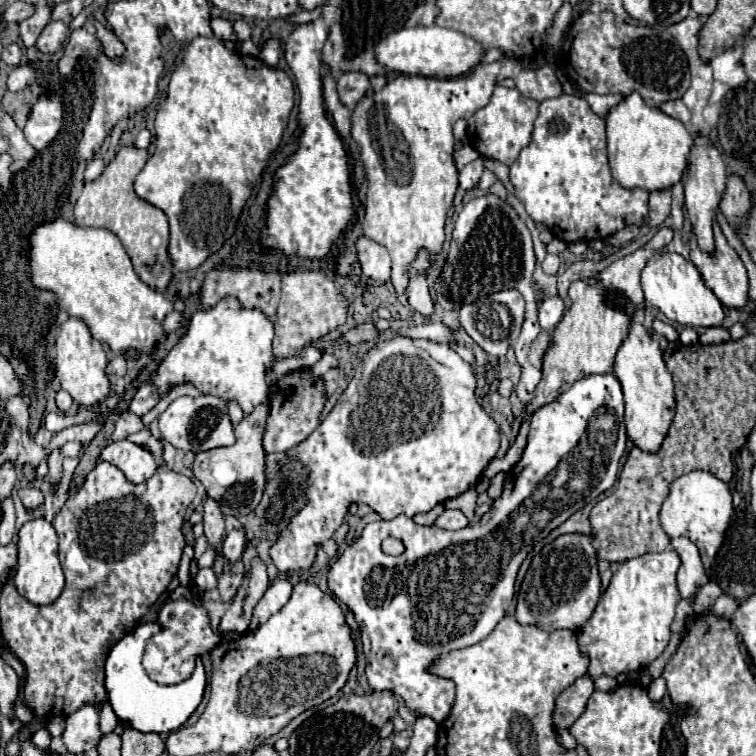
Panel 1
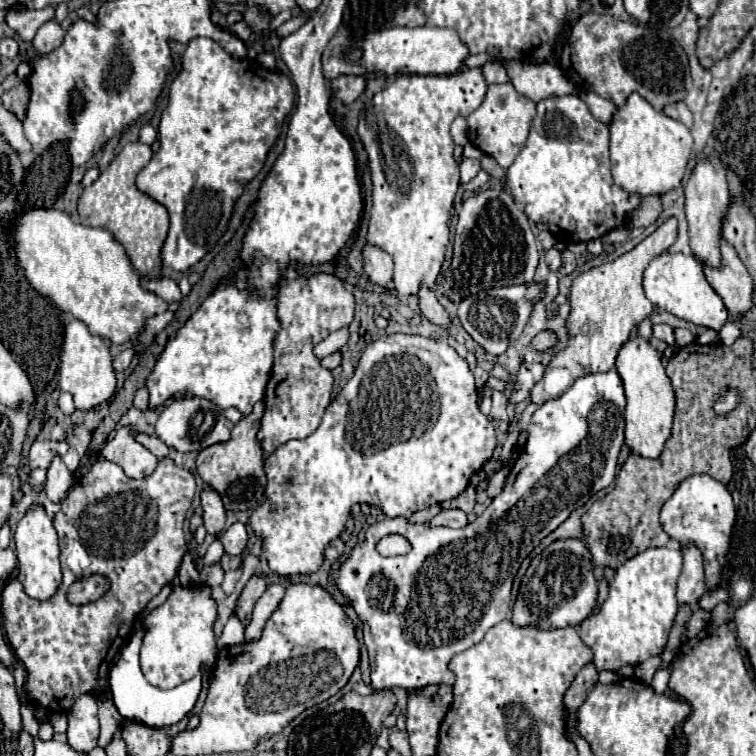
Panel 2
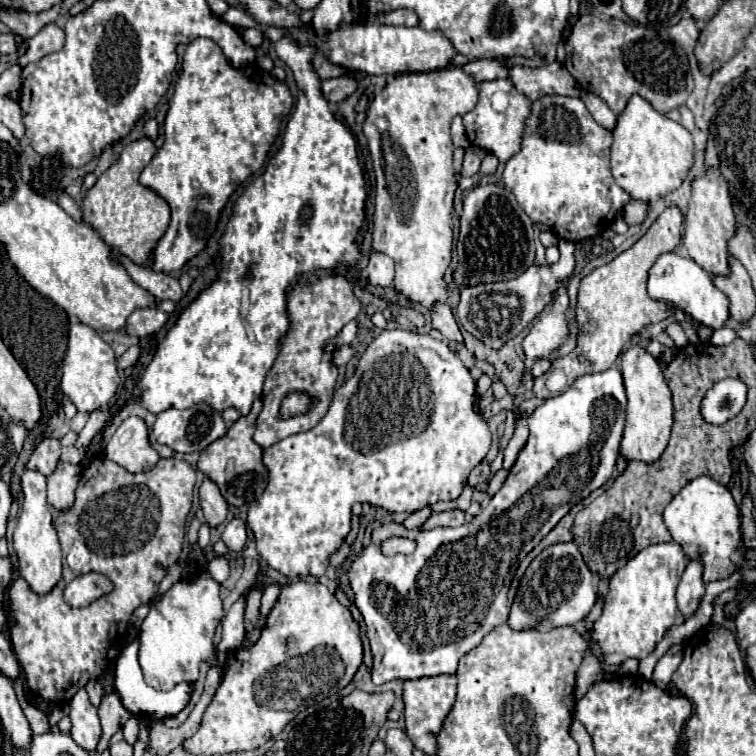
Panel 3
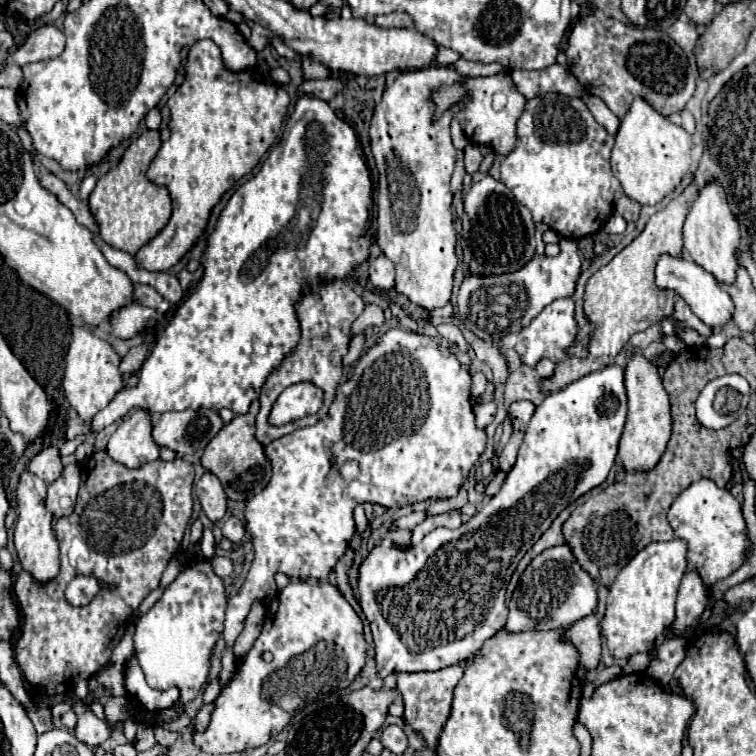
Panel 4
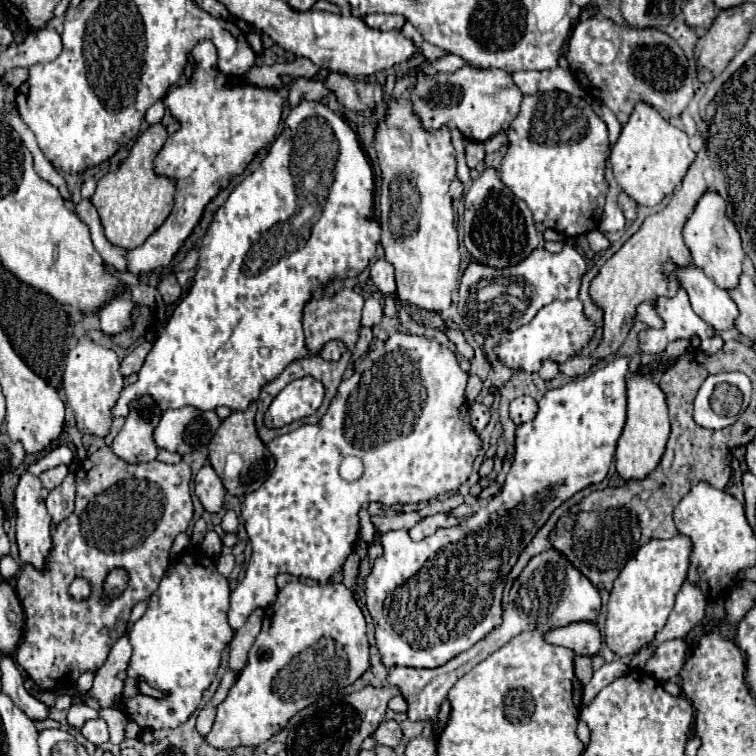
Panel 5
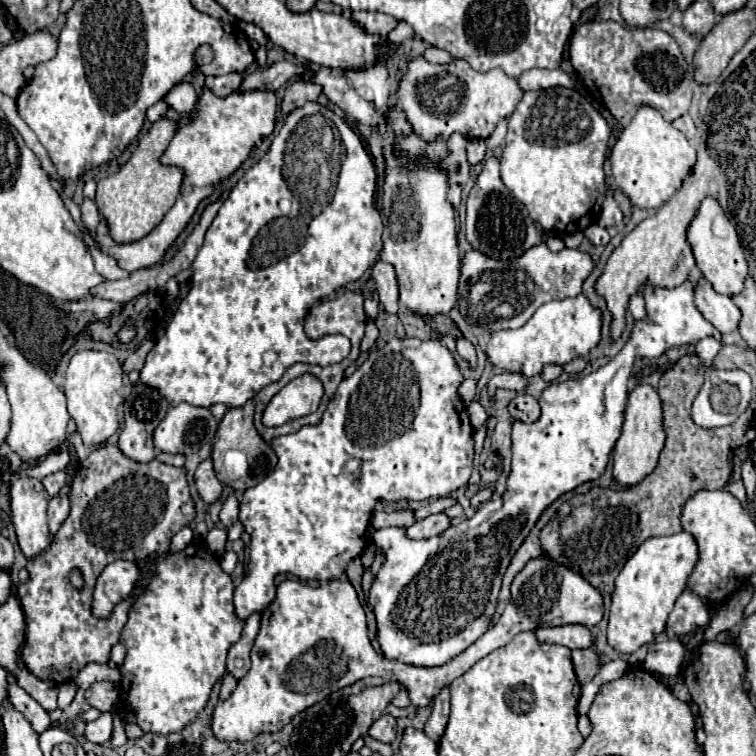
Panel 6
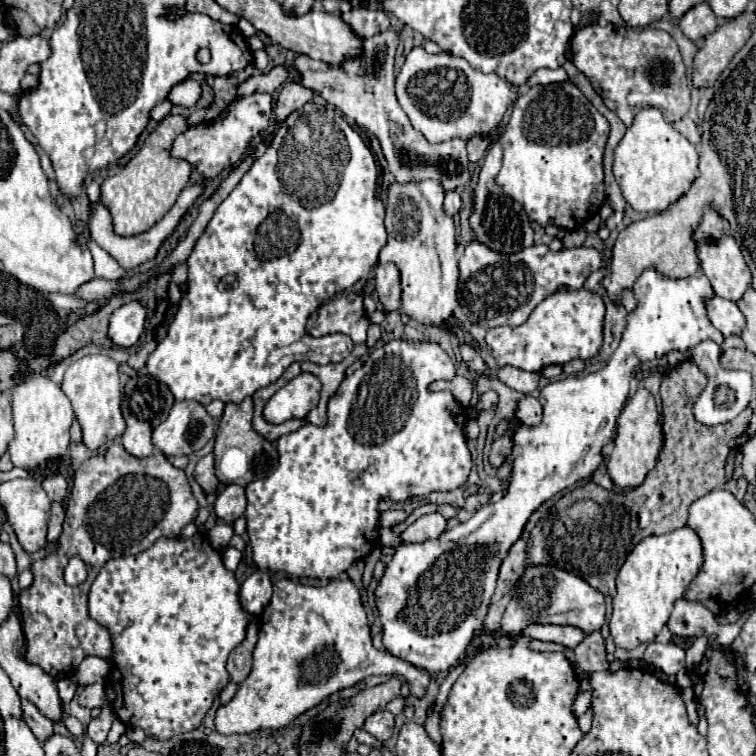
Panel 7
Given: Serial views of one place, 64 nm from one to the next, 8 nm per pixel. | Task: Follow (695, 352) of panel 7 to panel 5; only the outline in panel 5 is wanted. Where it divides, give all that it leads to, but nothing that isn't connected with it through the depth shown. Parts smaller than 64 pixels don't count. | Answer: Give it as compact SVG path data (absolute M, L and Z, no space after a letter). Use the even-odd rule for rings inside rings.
M716 334L716 336L712 336L712 338L706 338L706 340L700 342L700 350L706 352L706 354L714 354L714 352L718 352L722 346L724 346L724 340L720 338L720 334Z

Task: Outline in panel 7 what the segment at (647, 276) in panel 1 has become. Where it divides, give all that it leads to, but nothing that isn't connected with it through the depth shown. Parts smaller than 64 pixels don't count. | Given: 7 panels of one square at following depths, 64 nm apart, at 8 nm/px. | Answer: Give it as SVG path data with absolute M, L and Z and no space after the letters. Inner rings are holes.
M712 296L706 302L706 310L708 310L708 318L714 324L714 328L718 328L724 336L730 334L740 334L744 328L744 316L738 310L736 302L720 298L720 296Z

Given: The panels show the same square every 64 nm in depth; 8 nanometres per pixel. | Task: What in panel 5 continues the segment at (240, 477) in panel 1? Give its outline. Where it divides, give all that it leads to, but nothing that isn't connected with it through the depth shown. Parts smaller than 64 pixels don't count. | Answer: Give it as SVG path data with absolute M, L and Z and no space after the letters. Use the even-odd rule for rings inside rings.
M252 402L246 412L232 412L232 416L226 418L226 420L220 424L220 428L216 430L212 442L208 444L208 462L210 462L210 466L212 466L212 468L216 470L216 474L222 478L222 482L224 482L228 494L238 496L238 498L244 496L244 494L248 494L248 492L258 490L258 488L264 484L264 480L266 480L266 478L272 474L272 470L274 470L274 458L272 458L272 454L268 452L268 448L266 448L266 446L260 442L260 438L256 436L254 416L256 416L256 402ZM230 452L236 452L236 454L240 454L240 456L244 458L244 474L246 474L246 476L234 480L234 482L232 482L230 478L224 478L224 462L226 462L226 456L228 456Z

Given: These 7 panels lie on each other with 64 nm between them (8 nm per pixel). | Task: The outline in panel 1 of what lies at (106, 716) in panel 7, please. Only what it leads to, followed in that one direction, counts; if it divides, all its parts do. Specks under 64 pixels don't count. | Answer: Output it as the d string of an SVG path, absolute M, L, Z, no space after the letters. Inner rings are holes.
M86 704L66 718L66 728L62 742L70 754L82 754L96 748L102 732L98 728L98 712L94 706Z

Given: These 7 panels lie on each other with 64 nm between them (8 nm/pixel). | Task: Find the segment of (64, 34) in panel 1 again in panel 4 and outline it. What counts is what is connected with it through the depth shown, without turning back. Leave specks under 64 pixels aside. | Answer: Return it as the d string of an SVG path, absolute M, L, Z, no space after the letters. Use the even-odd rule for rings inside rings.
M46 24L32 32L22 48L18 48L14 54L6 58L6 64L30 64L38 60L56 58L64 50L64 32L56 28L54 24Z

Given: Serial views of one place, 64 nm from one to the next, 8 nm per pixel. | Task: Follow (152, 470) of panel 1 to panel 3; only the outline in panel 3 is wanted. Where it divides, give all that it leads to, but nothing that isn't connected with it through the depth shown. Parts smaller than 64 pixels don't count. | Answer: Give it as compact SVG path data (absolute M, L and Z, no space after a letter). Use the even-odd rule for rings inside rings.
M126 418L116 434L104 448L108 460L120 464L124 470L132 474L140 474L144 470L152 470L160 456L152 450L148 442L148 430L142 418Z

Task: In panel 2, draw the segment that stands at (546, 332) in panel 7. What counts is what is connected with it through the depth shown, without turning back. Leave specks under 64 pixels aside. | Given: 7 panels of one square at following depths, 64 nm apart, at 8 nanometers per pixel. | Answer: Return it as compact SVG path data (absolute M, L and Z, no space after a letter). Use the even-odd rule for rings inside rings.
M540 332L540 334L532 340L532 346L538 348L538 350L548 350L552 344L554 344L554 334L550 334L550 332Z

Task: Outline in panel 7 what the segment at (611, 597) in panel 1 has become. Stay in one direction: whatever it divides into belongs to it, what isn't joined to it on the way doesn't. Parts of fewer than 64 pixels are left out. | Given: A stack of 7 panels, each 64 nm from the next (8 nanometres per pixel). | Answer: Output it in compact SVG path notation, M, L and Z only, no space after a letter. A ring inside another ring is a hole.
M678 528L668 534L644 538L626 558L616 578L616 596L612 600L610 636L618 648L632 650L644 642L652 642L666 626L672 606L684 596L688 584L702 566L700 538L690 528Z

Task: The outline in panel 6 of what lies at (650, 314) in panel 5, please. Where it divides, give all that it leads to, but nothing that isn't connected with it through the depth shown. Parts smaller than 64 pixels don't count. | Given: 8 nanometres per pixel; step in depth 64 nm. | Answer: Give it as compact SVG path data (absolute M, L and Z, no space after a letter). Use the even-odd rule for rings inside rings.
M638 294L638 296L632 296L630 300L630 314L634 316L634 320L642 320L648 318L648 312L644 310L644 298Z

